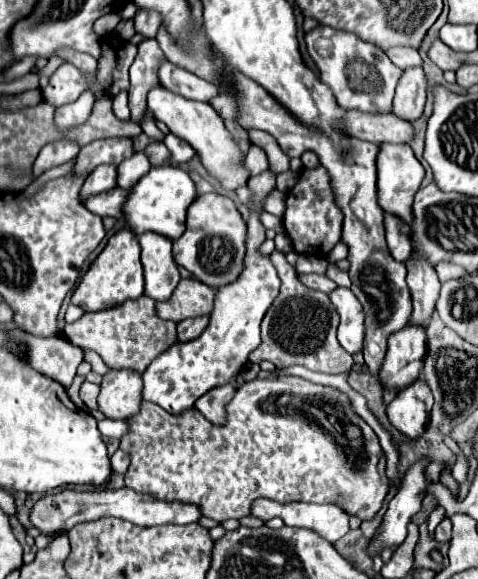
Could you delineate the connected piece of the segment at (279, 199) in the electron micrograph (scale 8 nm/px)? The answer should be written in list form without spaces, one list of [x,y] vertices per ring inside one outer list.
[[[275,189],[273,195],[265,199],[265,211],[271,213],[271,215],[277,215],[277,217],[283,217],[283,211],[285,211],[285,195]]]

